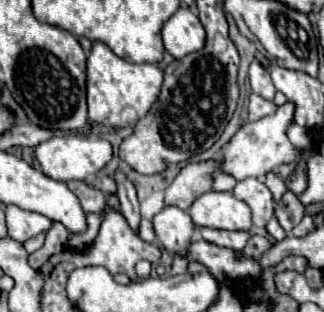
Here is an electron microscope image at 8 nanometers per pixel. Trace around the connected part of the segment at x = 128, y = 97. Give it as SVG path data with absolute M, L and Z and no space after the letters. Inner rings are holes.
M94 42L88 56L88 116L106 128L132 128L148 114L162 86L162 70L156 64L134 64L116 56L106 44Z

